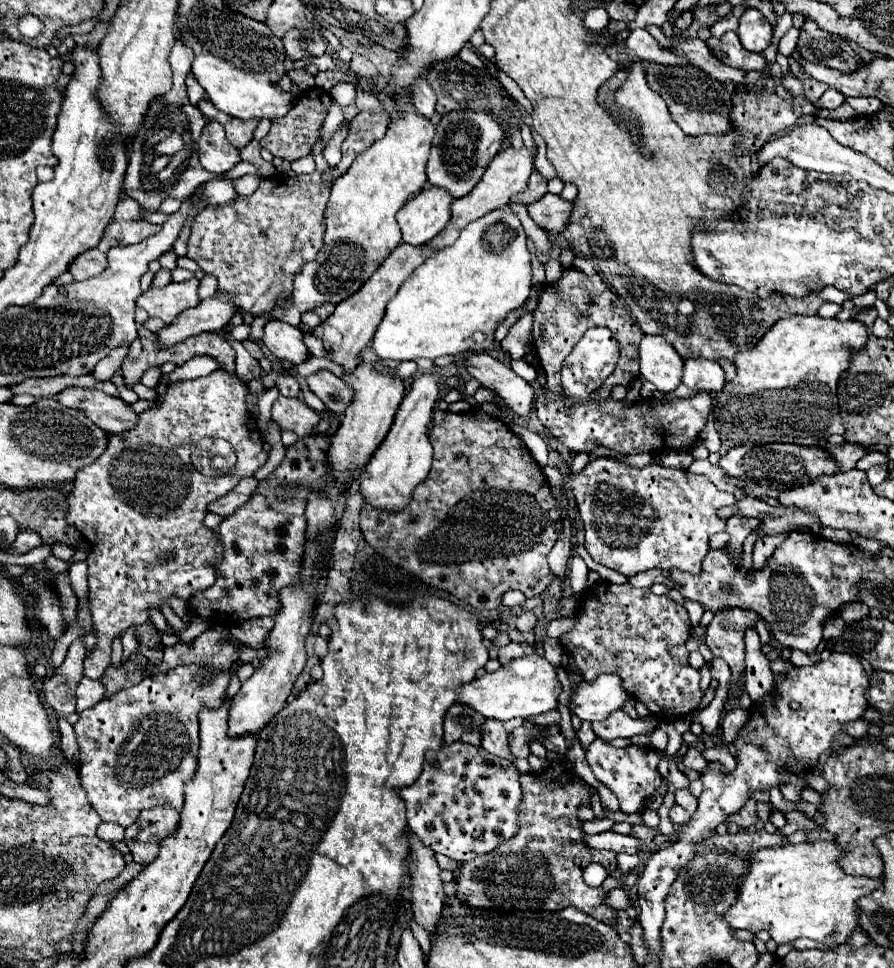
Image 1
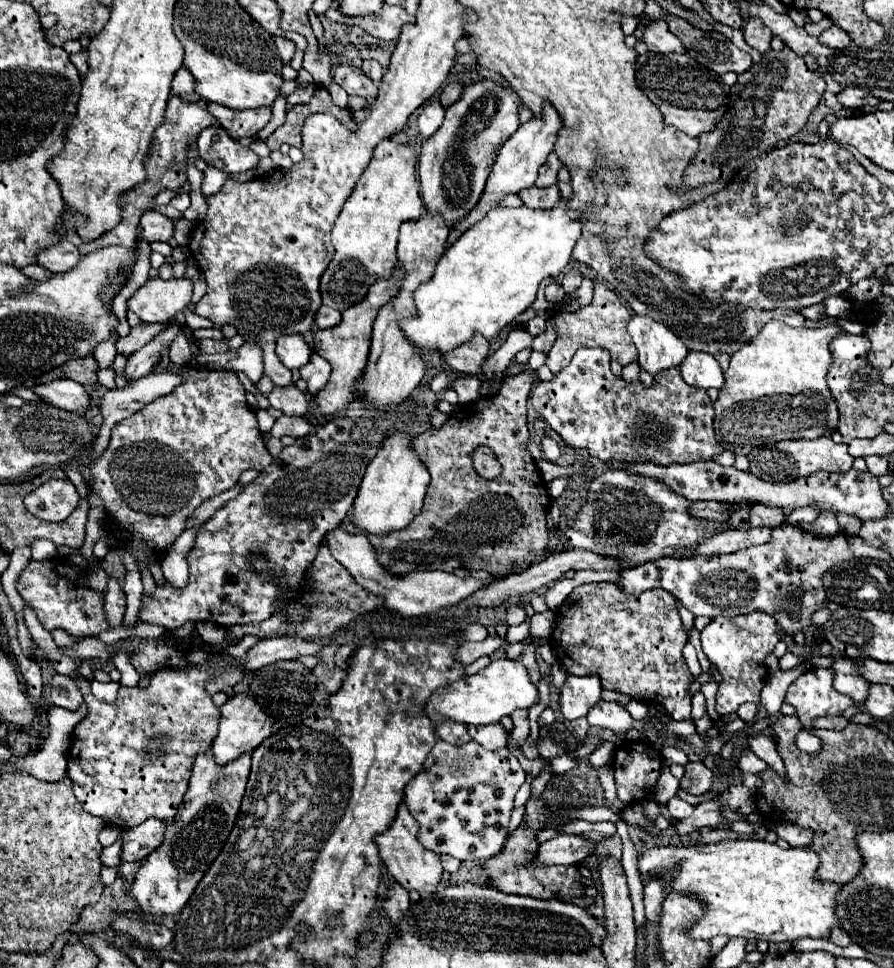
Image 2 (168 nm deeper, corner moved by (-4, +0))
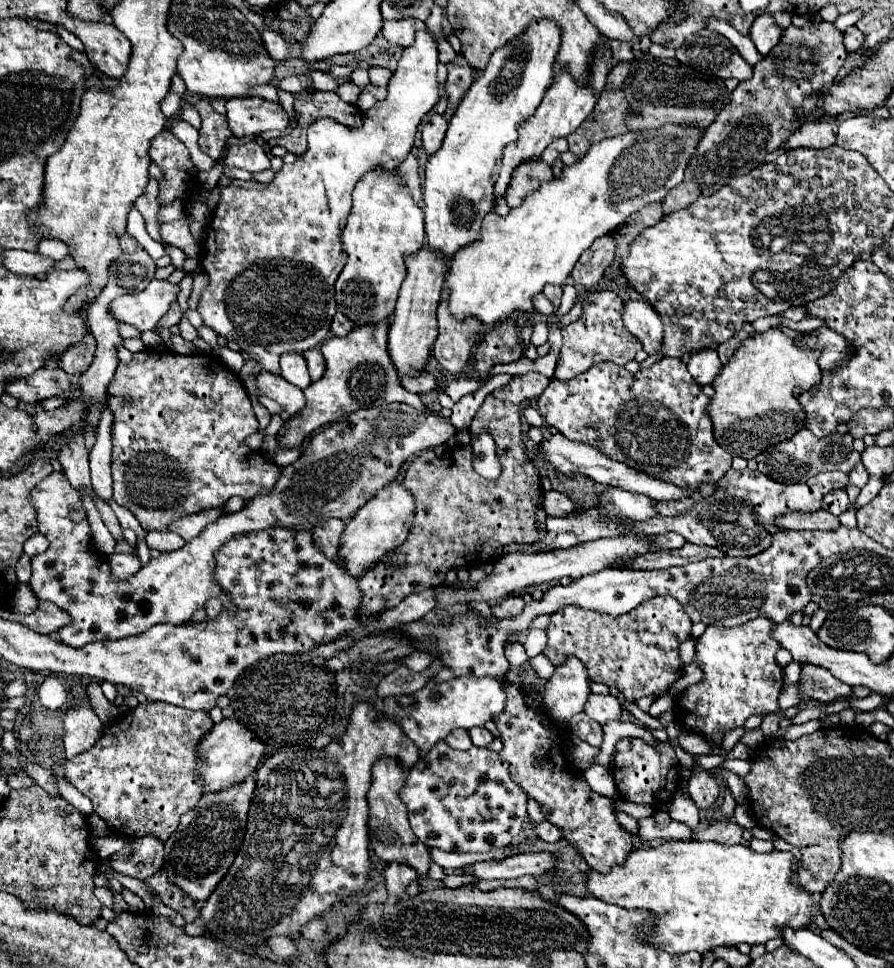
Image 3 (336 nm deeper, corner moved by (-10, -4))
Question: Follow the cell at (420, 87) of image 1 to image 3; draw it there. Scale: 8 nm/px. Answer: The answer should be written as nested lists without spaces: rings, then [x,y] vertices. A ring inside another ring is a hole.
[[[432,115],[430,121],[422,127],[422,141],[424,141],[424,151],[428,155],[436,153],[440,147],[442,147],[442,141],[444,141],[444,135],[446,135],[446,129],[448,129],[448,121],[442,117],[442,115]]]

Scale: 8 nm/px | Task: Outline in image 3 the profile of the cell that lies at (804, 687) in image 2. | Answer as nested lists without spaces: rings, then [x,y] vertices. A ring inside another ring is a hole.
[[[786,685],[786,687],[782,689],[782,695],[780,695],[780,699],[778,699],[780,709],[796,707],[796,705],[802,705],[802,703],[806,703],[806,697],[800,695],[798,685]]]

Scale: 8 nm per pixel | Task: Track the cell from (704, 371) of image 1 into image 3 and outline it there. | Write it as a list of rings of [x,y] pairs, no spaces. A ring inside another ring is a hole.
[[[714,349],[694,353],[688,361],[688,371],[700,387],[710,385],[716,379],[716,375],[720,373],[720,367],[722,367],[722,363]]]

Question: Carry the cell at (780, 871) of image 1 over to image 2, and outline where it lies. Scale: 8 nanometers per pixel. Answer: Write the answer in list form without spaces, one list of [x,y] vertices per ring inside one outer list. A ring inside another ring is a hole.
[[[734,839],[712,845],[688,845],[688,847],[684,845],[654,847],[648,849],[638,859],[642,883],[646,883],[646,879],[652,875],[660,875],[670,865],[678,865],[672,889],[694,893],[708,905],[708,913],[690,931],[694,939],[712,939],[716,935],[728,935],[744,939],[764,939],[768,943],[792,943],[802,937],[828,939],[830,931],[834,927],[840,927],[840,919],[836,919],[836,895],[840,893],[842,885],[814,879],[814,873],[820,867],[820,859],[808,847],[782,849],[776,843],[758,839]]]

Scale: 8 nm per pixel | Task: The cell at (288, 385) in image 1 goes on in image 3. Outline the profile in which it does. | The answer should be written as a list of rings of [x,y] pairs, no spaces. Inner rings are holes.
[[[418,33],[412,47],[406,47],[398,69],[388,83],[388,97],[378,101],[366,115],[362,127],[344,127],[334,119],[318,119],[308,129],[308,151],[292,165],[282,165],[274,181],[264,185],[258,181],[232,181],[222,189],[214,217],[206,225],[204,257],[200,267],[210,275],[206,289],[198,301],[198,313],[204,323],[228,341],[236,341],[244,353],[254,357],[262,369],[280,375],[278,359],[292,349],[316,347],[316,337],[322,341],[330,335],[330,323],[336,313],[334,281],[338,279],[346,253],[340,233],[350,213],[352,189],[362,175],[374,169],[394,171],[406,159],[414,145],[416,129],[422,117],[440,99],[436,67],[438,41],[432,33]]]

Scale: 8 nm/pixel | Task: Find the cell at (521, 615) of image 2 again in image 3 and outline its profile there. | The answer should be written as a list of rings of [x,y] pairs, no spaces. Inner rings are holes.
[[[512,595],[510,599],[504,599],[502,603],[492,603],[490,605],[490,609],[496,617],[514,617],[522,611],[522,607],[524,607],[524,601],[518,595]]]

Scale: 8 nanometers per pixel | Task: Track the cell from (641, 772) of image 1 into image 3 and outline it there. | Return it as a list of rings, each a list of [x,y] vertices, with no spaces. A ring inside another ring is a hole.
[[[620,739],[616,743],[610,773],[616,781],[618,793],[626,801],[632,801],[638,805],[648,805],[654,811],[662,809],[674,797],[674,791],[678,791],[680,767],[678,767],[676,753],[670,743],[660,741],[660,753],[658,753],[658,749],[654,745],[648,745],[642,739]]]

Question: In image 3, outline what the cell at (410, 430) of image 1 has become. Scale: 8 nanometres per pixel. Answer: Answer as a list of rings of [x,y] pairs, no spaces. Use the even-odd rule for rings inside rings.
[[[390,483],[388,487],[380,489],[356,515],[346,523],[342,533],[342,543],[338,555],[342,555],[342,565],[346,573],[354,579],[364,575],[366,569],[374,567],[374,563],[382,561],[384,555],[398,545],[402,545],[410,533],[414,521],[414,497],[412,493],[402,487],[400,483]]]

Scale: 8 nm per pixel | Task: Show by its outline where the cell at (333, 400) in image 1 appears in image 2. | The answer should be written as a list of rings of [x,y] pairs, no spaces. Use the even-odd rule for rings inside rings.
[[[312,353],[312,359],[300,369],[300,377],[306,379],[308,393],[316,395],[328,383],[330,363],[326,363],[326,359],[322,359],[318,353]]]

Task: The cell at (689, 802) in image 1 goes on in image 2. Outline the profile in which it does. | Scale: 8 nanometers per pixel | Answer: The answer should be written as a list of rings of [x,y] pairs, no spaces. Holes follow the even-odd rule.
[[[664,765],[662,767],[662,773],[660,773],[660,779],[658,779],[658,783],[656,783],[656,791],[654,791],[654,801],[658,801],[658,803],[664,803],[666,805],[666,801],[672,797],[676,797],[678,795],[678,779],[670,773],[670,769]]]

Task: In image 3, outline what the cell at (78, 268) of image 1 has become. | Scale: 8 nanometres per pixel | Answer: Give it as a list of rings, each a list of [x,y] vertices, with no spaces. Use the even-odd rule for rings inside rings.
[[[6,251],[2,265],[18,275],[36,275],[36,273],[50,273],[54,261],[50,257],[42,257],[40,253],[30,251]]]

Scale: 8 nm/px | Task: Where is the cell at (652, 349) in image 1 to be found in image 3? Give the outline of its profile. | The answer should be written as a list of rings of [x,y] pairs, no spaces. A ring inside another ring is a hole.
[[[634,299],[624,301],[624,313],[622,313],[626,329],[636,335],[646,353],[660,353],[662,347],[662,321],[658,313],[650,307],[650,303]]]

